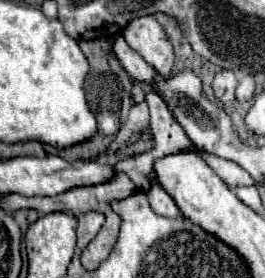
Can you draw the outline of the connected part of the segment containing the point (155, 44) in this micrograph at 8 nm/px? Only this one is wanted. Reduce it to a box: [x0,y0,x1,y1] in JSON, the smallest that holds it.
[123,17,173,77]

